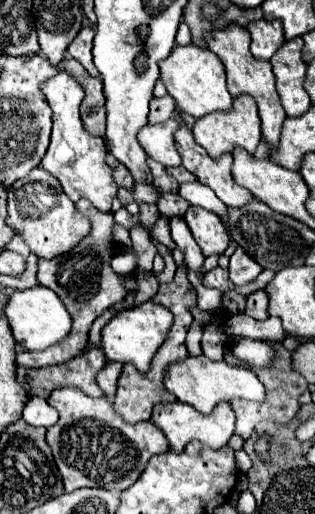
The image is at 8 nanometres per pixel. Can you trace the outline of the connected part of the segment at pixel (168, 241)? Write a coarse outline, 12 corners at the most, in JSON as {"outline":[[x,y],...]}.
{"outline":[[160,216],[152,234],[166,248],[176,248],[170,238],[168,218]]}

